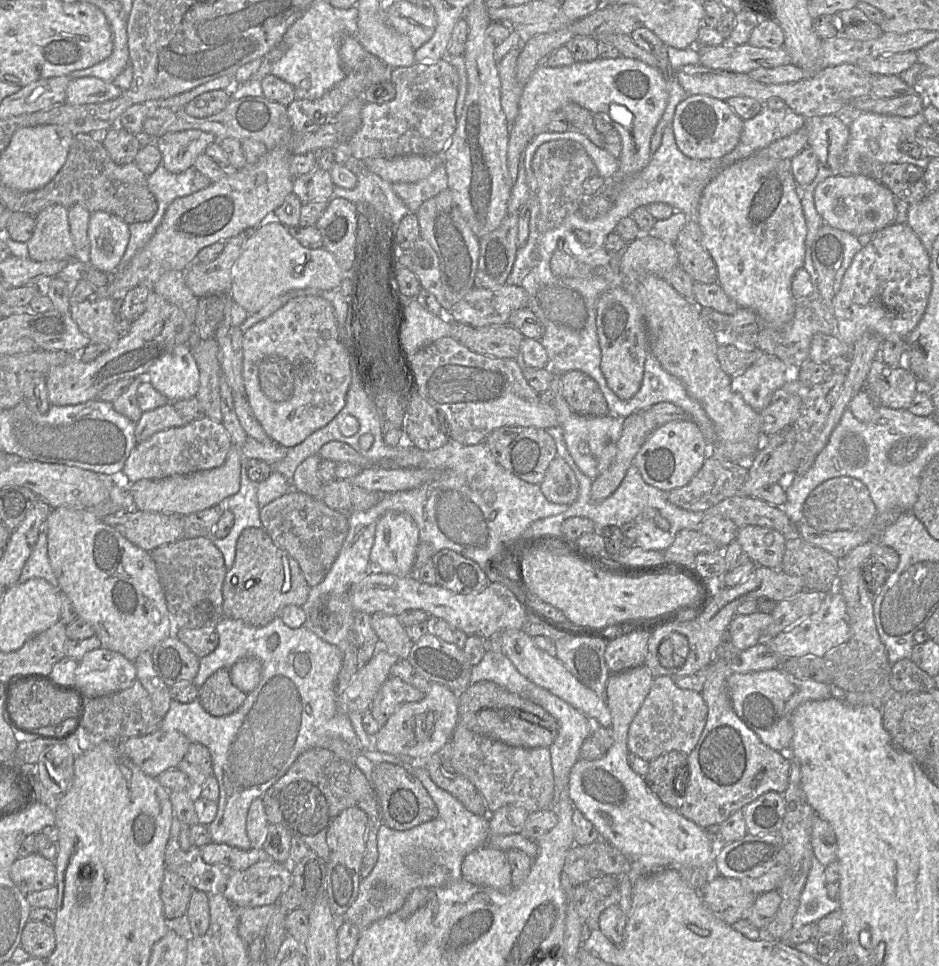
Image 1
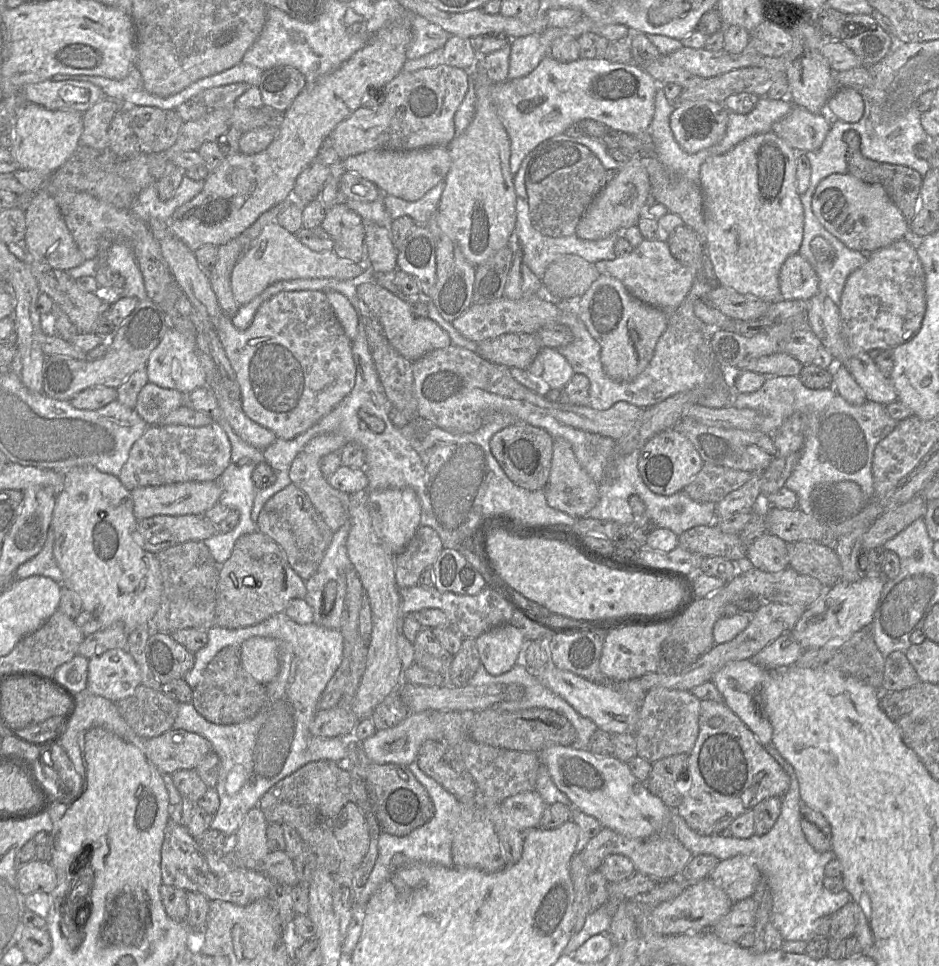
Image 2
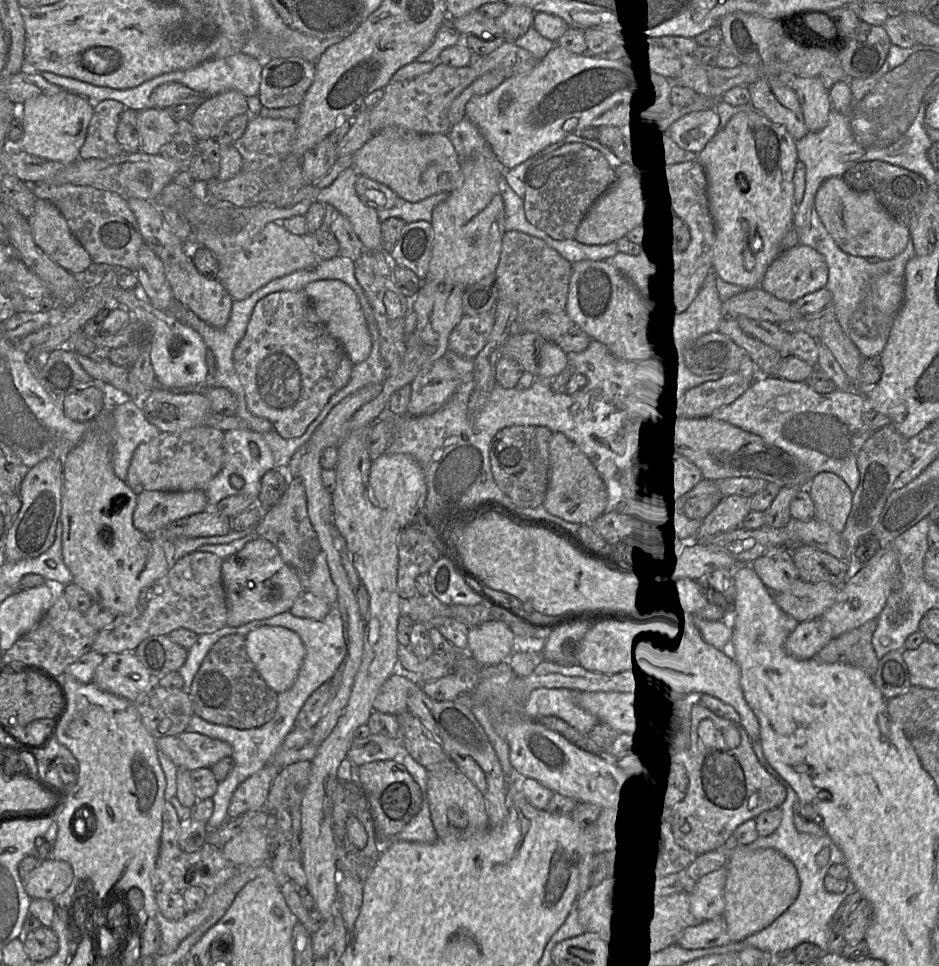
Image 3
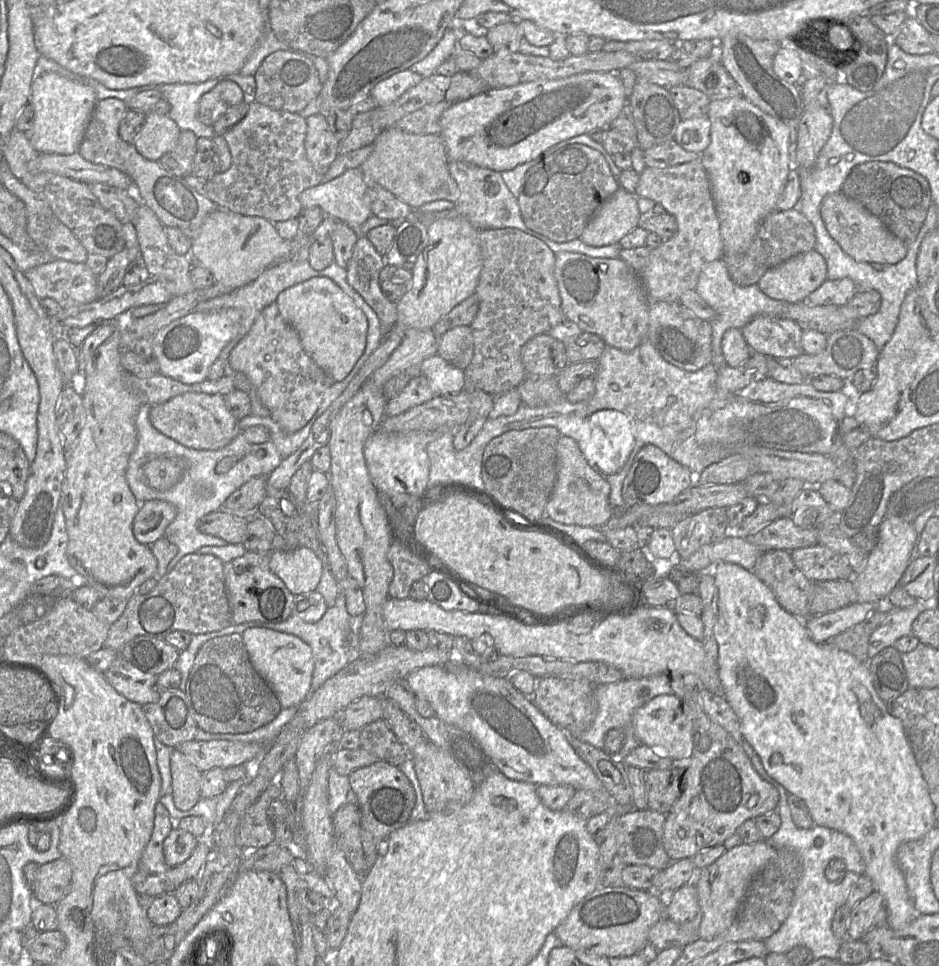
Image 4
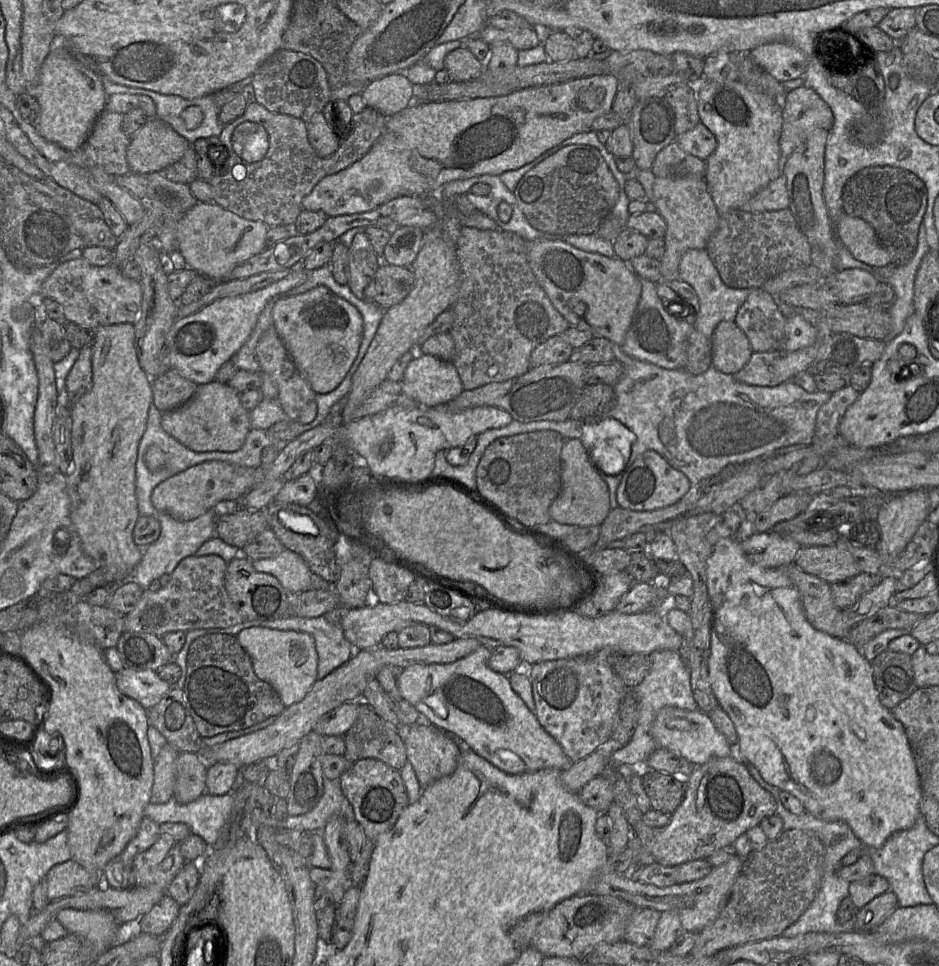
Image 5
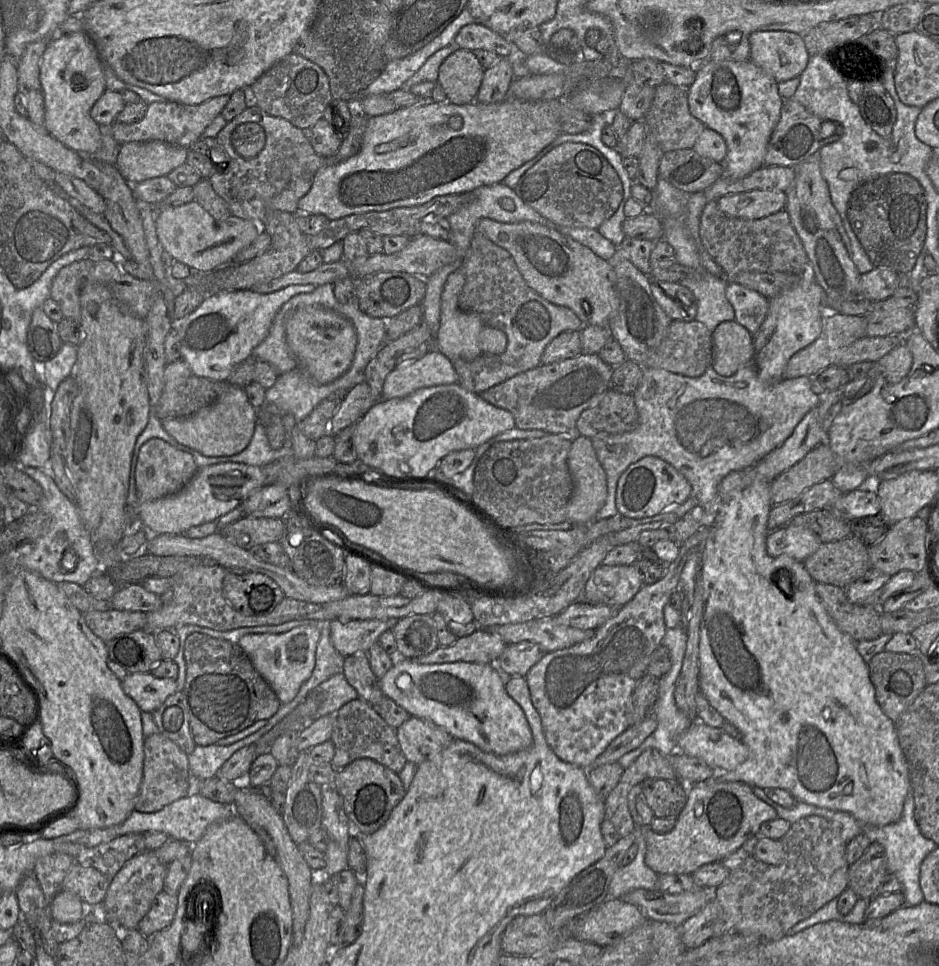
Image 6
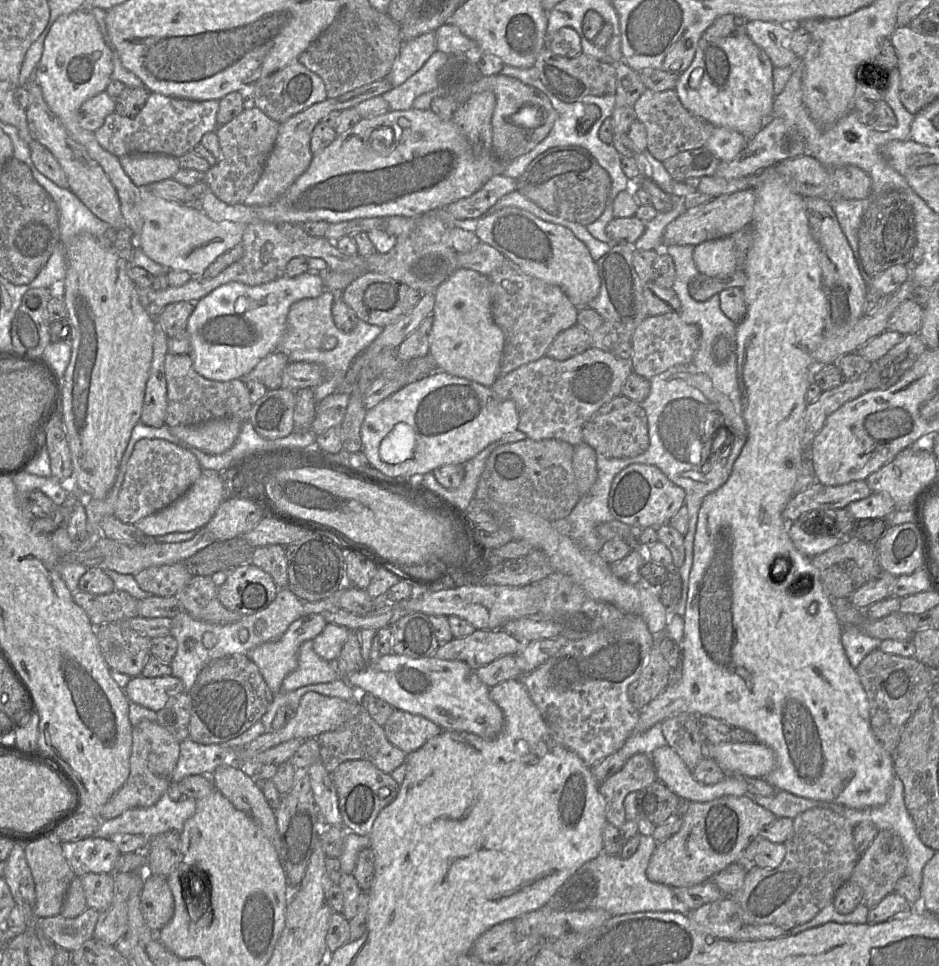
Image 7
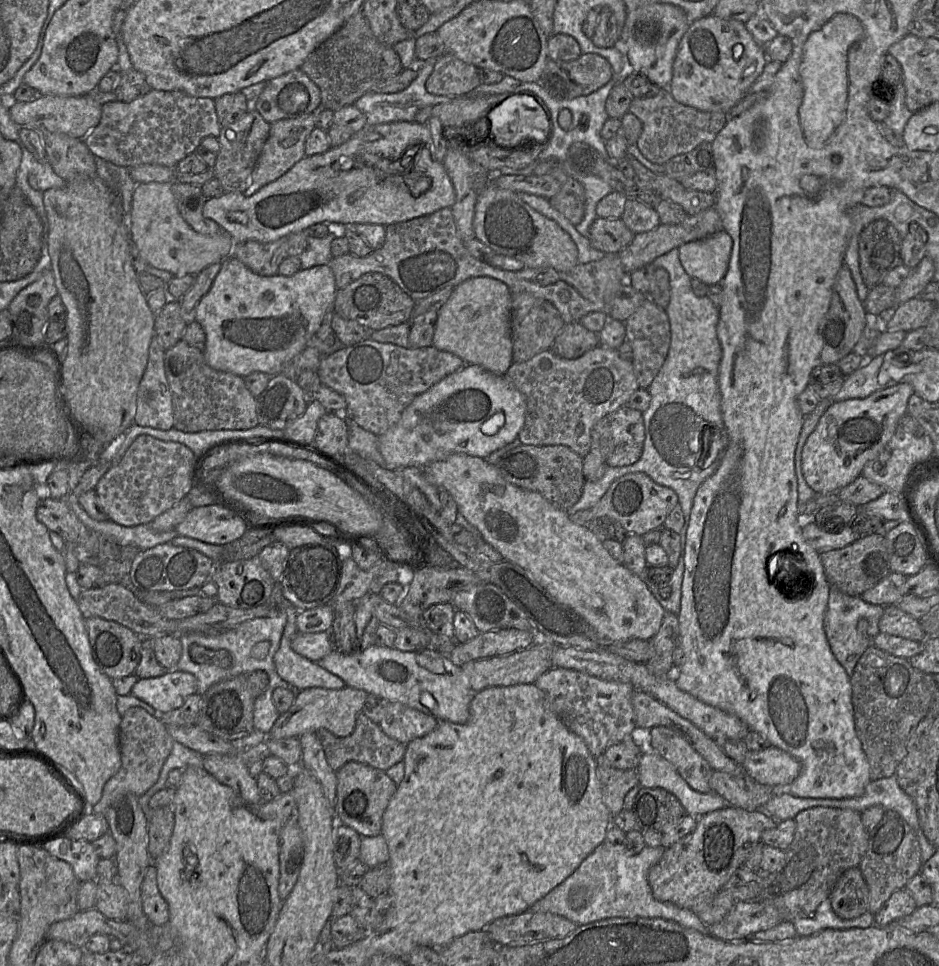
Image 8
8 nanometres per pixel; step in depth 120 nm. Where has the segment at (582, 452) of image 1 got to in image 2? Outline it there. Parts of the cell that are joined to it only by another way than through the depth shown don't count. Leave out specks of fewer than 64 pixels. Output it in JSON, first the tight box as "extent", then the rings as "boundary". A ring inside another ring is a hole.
{"extent":[540,347,574,390],"boundary":[[[543,347],[540,350],[544,369],[542,381],[544,390],[564,388],[574,375],[574,371],[566,358],[555,348]]]}

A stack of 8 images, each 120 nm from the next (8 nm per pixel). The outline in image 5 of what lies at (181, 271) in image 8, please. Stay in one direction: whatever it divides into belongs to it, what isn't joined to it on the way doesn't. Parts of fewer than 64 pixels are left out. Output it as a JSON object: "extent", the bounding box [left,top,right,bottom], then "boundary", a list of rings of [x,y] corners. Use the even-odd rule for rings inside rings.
{"extent":[177,202,268,282],"boundary":[[[197,202],[177,222],[177,250],[184,257],[188,268],[213,282],[220,282],[236,266],[266,249],[268,228],[262,221],[244,219],[215,203]]]}

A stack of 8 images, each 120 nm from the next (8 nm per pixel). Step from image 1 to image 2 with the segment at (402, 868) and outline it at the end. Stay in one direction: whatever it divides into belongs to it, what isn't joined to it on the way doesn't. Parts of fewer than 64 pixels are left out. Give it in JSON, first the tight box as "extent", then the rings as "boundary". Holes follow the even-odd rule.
{"extent":[356,761,462,906],"boundary":[[[413,761],[408,765],[408,768],[427,790],[433,801],[435,814],[429,822],[406,836],[399,837],[381,832],[378,841],[378,857],[374,868],[365,886],[360,891],[357,891],[356,903],[361,906],[366,906],[378,889],[386,883],[398,869],[404,866],[417,864],[432,864],[443,867],[454,866],[452,858],[452,829],[462,812],[462,804],[454,795],[445,790],[434,779],[426,775],[419,768],[417,761]]]}

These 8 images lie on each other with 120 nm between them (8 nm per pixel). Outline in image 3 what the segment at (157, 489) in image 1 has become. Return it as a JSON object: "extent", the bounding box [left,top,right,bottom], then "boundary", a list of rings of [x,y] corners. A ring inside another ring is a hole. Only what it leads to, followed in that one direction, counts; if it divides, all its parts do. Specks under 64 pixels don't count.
{"extent":[133,489,207,535],"boundary":[[[204,489],[191,491],[144,491],[137,495],[133,513],[134,527],[146,535],[173,521],[191,516],[207,508]]]}

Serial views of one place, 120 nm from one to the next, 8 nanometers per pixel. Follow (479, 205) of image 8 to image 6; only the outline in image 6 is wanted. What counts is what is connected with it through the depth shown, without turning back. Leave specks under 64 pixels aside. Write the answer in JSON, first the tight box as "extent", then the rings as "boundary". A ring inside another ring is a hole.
{"extent":[475,218,618,325],"boundary":[[[489,218],[480,219],[475,230],[476,233],[482,234],[512,255],[523,279],[530,288],[549,302],[571,309],[583,325],[606,325],[611,314],[618,308],[616,275],[608,260],[598,257],[590,248],[571,237],[539,223],[530,221],[502,223]]]}

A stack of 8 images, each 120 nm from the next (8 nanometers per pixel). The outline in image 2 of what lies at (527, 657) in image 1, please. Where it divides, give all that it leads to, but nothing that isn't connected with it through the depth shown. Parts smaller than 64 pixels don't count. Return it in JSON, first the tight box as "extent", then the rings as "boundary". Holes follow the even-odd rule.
{"extent":[532,661,639,734],"boundary":[[[549,661],[543,668],[532,674],[552,692],[564,699],[573,709],[596,726],[611,734],[633,734],[639,716],[639,707],[629,703],[614,686],[591,682],[570,671],[557,668]]]}

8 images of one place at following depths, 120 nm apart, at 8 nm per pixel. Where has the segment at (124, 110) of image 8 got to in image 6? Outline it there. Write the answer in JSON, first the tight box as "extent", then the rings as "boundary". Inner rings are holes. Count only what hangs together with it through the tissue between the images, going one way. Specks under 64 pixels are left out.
{"extent":[111,95,230,148],"boundary":[[[230,95],[212,97],[200,104],[189,105],[171,100],[154,101],[147,105],[144,117],[136,123],[121,123],[115,120],[111,123],[112,135],[116,141],[123,144],[130,141],[161,140],[171,144],[189,148],[212,120],[221,113]]]}

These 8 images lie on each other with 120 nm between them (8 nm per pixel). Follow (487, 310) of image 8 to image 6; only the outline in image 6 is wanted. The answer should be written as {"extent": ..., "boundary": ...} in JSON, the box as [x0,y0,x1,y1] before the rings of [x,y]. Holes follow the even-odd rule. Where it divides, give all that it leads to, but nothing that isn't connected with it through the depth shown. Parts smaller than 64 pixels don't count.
{"extent":[434,267,507,361],"boundary":[[[460,267],[447,278],[441,294],[439,328],[434,336],[434,347],[451,361],[462,359],[472,361],[483,354],[502,354],[507,345],[507,337],[497,328],[486,325],[480,315],[459,308],[459,295],[465,284],[465,274]]]}

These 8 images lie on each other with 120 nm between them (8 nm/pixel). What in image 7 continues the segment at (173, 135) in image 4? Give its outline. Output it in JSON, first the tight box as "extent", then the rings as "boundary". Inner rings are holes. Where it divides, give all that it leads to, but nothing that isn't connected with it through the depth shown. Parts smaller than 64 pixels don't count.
{"extent":[118,153,180,187],"boundary":[[[130,153],[118,157],[118,160],[138,187],[172,178],[180,169],[178,157],[162,153]]]}

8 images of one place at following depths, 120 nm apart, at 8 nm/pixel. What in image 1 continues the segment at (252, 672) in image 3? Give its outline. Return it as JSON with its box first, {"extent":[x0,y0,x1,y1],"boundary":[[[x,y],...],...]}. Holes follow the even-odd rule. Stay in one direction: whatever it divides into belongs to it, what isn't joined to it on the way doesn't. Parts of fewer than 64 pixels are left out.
{"extent":[198,669,247,717],"boundary":[[[228,669],[213,673],[198,689],[198,697],[203,709],[211,716],[222,717],[239,709],[247,694],[231,681]]]}

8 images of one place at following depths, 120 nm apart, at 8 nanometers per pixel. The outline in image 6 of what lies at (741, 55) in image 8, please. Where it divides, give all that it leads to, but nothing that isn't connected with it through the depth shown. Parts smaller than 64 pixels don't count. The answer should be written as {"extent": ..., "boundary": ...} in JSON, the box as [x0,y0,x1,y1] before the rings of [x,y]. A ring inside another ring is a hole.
{"extent":[687,60,783,179],"boundary":[[[751,60],[744,62],[703,62],[696,67],[696,79],[687,90],[690,113],[705,127],[719,133],[727,145],[727,154],[722,161],[723,176],[741,179],[763,166],[767,145],[780,119],[783,99],[778,93],[778,82],[765,73]]]}

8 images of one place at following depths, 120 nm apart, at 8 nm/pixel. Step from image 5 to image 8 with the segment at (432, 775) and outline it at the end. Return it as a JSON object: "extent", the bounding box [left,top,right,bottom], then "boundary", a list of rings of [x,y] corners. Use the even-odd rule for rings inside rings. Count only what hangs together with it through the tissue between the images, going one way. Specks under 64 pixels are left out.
{"extent":[378,702,438,745],"boundary":[[[387,702],[378,726],[388,737],[406,745],[432,732],[438,721],[399,702]]]}

